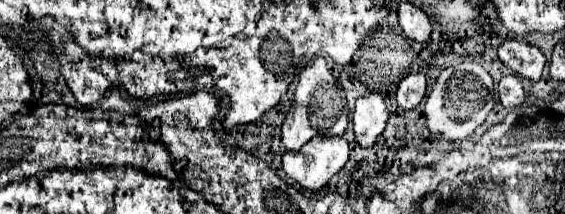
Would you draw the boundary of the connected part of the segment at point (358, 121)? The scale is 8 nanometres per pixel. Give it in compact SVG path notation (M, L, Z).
M370 93L368 97L358 99L354 117L352 117L354 141L362 149L374 147L376 139L386 127L386 121L388 121L388 111L380 93Z

